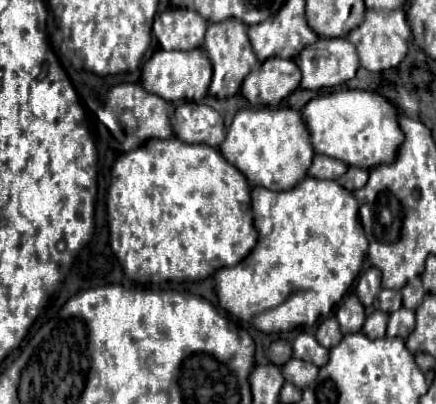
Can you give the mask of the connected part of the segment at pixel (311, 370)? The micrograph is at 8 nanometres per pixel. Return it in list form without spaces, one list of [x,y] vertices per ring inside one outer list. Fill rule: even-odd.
[[[291,358],[281,370],[283,370],[285,380],[295,384],[297,388],[307,388],[317,378],[317,372],[319,372],[315,364],[299,360],[299,358]]]

